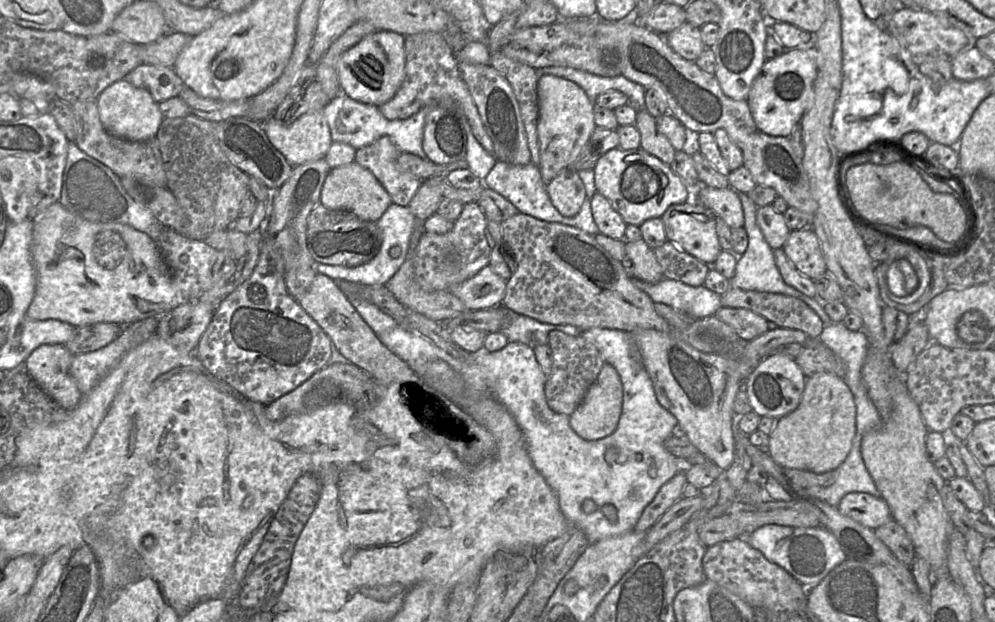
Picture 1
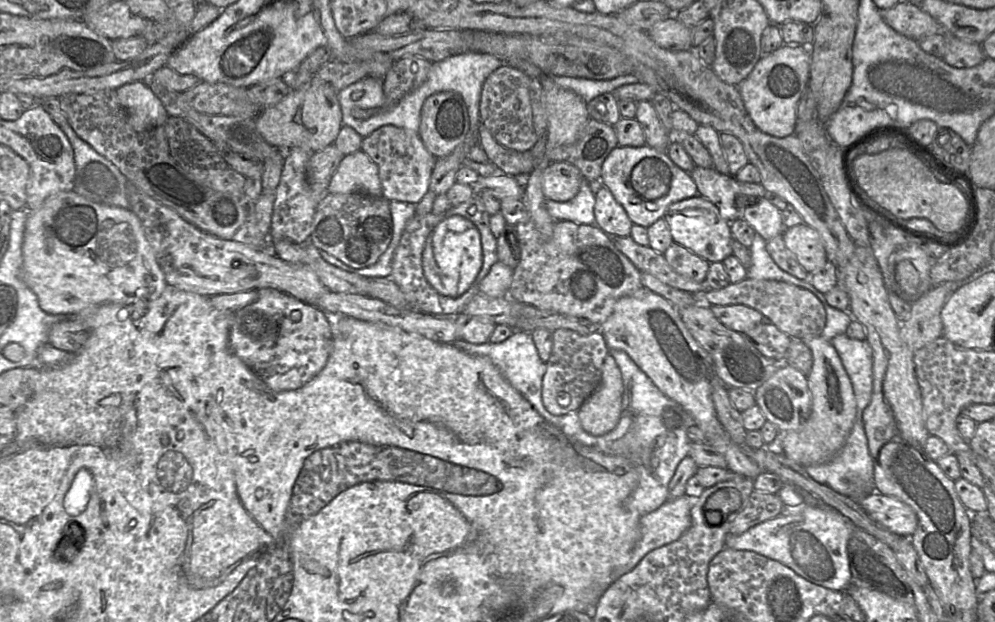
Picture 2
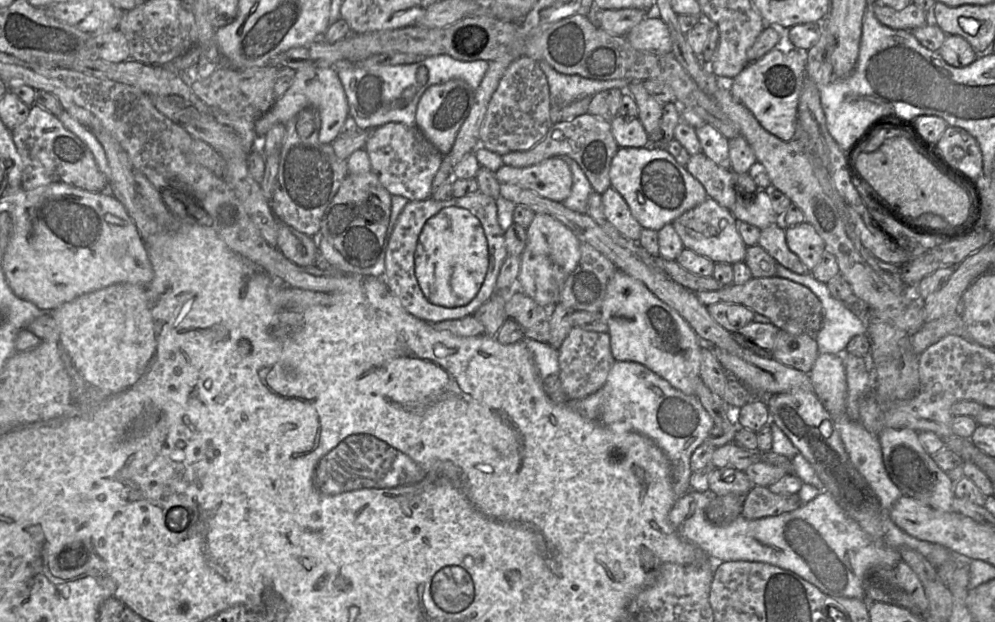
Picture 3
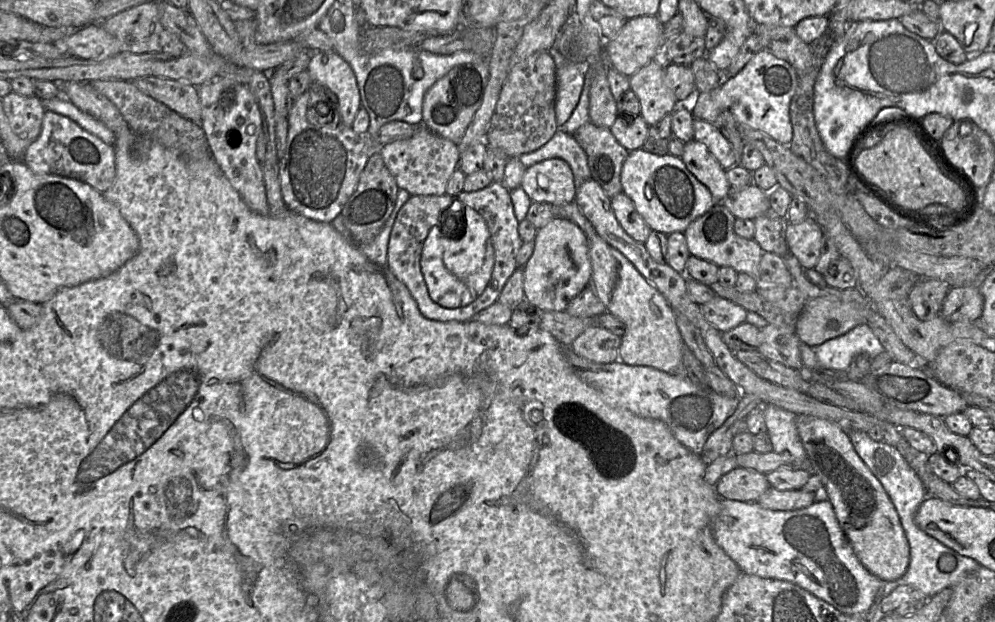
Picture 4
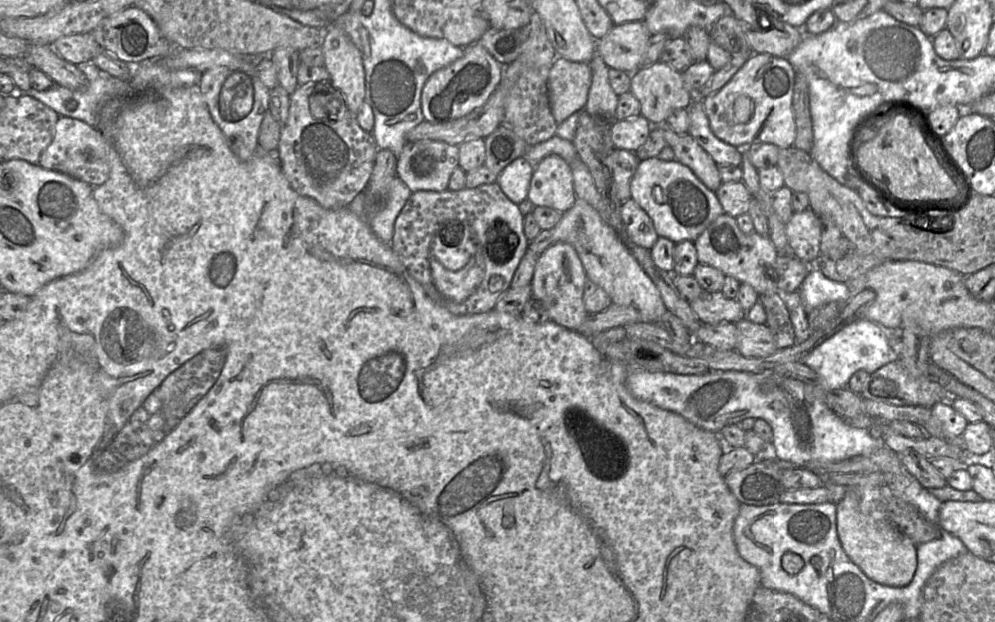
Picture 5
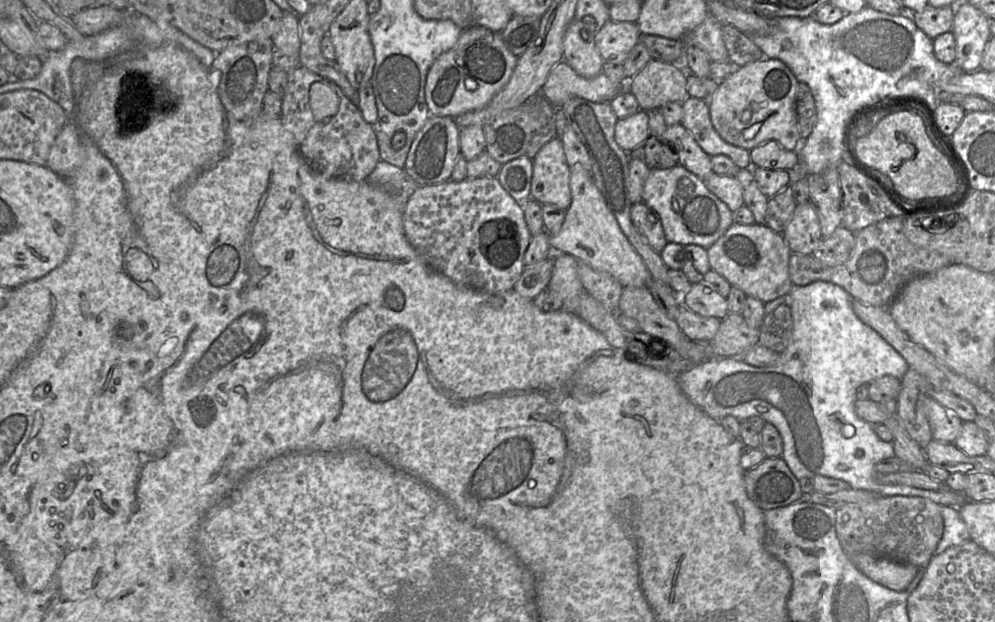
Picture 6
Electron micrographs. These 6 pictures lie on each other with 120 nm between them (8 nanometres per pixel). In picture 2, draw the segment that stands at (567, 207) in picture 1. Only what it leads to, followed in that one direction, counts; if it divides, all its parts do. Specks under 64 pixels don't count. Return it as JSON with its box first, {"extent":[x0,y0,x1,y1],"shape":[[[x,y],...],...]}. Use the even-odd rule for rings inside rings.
{"extent":[542,161,584,202],"shape":[[[555,161],[546,166],[542,174],[542,191],[547,200],[567,202],[579,192],[584,177],[577,167]]]}

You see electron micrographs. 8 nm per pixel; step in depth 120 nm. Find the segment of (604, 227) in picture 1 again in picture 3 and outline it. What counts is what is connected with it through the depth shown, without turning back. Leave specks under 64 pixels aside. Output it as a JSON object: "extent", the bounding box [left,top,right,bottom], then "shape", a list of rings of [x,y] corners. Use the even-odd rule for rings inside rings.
{"extent":[602,187,643,242],"shape":[[[610,187],[602,195],[602,204],[607,220],[627,239],[638,242],[643,227],[633,217],[622,195]]]}

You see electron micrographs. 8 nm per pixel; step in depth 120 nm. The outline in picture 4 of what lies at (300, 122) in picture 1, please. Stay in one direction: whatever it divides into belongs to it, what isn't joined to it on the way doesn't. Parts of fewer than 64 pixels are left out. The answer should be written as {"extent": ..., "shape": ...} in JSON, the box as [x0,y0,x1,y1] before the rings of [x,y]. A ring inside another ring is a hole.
{"extent":[307,51,361,126],"shape":[[[312,51],[307,71],[313,83],[327,87],[337,96],[340,123],[352,126],[361,98],[355,73],[347,61],[336,51]]]}

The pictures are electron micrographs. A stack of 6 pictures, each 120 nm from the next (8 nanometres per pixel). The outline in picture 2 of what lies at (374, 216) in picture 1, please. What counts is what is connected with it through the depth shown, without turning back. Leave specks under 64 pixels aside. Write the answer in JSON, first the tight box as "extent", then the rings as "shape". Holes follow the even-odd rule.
{"extent":[328,149,383,196],"shape":[[[360,149],[343,157],[333,174],[328,193],[362,192],[383,196],[377,165]]]}

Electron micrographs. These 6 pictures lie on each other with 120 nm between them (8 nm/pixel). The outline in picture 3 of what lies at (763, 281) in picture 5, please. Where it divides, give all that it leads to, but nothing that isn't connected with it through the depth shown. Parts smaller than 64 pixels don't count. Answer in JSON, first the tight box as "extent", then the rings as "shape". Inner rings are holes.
{"extent":[671,198,747,263],"shape":[[[707,198],[696,207],[676,218],[671,225],[679,235],[684,248],[710,259],[714,263],[744,262],[747,246],[737,231],[737,220],[730,210]]]}

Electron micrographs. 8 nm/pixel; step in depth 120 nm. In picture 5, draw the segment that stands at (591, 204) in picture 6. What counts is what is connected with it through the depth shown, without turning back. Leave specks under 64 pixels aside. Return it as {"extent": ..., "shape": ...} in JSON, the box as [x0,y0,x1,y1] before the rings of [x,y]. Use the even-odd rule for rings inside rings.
{"extent":[528,199,667,323],"shape":[[[576,199],[572,208],[563,213],[560,222],[552,229],[542,230],[528,244],[528,250],[542,254],[548,247],[564,242],[576,250],[586,276],[611,297],[612,303],[635,307],[644,323],[659,323],[667,311],[660,292],[645,273],[616,230],[588,202]]]}

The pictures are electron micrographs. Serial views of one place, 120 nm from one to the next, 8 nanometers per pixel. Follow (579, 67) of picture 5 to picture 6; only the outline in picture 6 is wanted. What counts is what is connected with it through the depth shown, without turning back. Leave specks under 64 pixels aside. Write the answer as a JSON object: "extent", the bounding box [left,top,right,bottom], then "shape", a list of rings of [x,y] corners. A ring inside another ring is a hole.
{"extent":[541,60,628,109],"shape":[[[561,60],[550,71],[541,94],[553,107],[560,109],[574,97],[596,103],[609,103],[625,90],[628,90],[627,82],[613,82],[603,72],[592,78],[584,78]]]}

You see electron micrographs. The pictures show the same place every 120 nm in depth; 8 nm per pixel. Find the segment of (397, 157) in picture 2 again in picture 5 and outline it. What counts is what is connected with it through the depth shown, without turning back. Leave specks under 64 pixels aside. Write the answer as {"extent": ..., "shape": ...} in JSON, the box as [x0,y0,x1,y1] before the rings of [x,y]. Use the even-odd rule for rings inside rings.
{"extent":[397,139,459,192],"shape":[[[425,139],[407,142],[397,159],[397,176],[412,192],[420,190],[441,192],[448,189],[453,171],[459,167],[459,145]]]}

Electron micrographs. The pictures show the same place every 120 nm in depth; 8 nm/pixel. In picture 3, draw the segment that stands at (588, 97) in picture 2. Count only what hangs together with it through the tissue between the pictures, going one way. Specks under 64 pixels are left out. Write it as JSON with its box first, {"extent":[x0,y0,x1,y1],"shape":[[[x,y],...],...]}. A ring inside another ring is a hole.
{"extent":[539,61,631,124],"shape":[[[545,61],[539,64],[548,81],[551,119],[554,124],[561,121],[561,110],[572,102],[612,88],[626,91],[631,82],[626,79],[593,80],[579,75],[567,75],[559,73]]]}

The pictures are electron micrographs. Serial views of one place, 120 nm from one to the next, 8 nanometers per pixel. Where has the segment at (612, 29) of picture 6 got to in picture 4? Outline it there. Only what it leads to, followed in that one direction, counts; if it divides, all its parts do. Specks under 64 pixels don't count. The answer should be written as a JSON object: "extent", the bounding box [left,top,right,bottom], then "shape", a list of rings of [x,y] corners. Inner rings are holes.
{"extent":[605,15,662,76],"shape":[[[657,15],[628,19],[613,39],[605,40],[608,64],[624,76],[633,75],[662,49],[662,28]]]}

